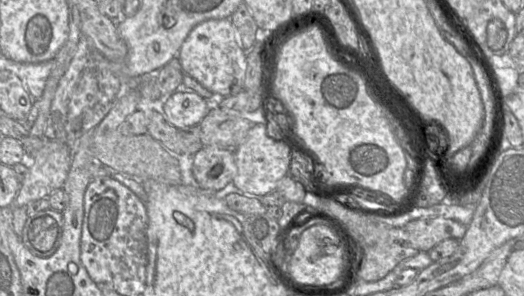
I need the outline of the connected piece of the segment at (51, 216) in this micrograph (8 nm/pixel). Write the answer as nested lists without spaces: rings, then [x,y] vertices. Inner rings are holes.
[[[50,208],[28,217],[21,239],[33,255],[47,258],[58,248],[62,228],[63,214]]]

